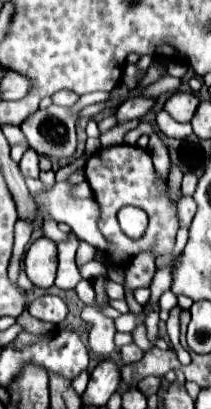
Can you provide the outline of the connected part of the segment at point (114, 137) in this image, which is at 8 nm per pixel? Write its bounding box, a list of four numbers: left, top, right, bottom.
[100,119,140,148]

